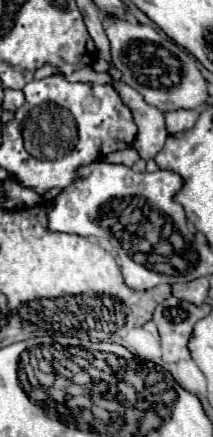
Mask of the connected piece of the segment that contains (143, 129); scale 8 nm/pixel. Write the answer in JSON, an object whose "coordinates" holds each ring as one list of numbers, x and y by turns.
{"coordinates":[[109,67,109,73,113,73,113,87,117,89,119,97,123,103,131,109,135,125,137,125,137,135,133,141,133,149,139,153,141,159,153,159,161,147,165,145,167,139,167,129,165,129,165,119,163,113,157,107,151,107,145,103,141,93,137,93,133,87,125,85,117,77,117,69]]}

